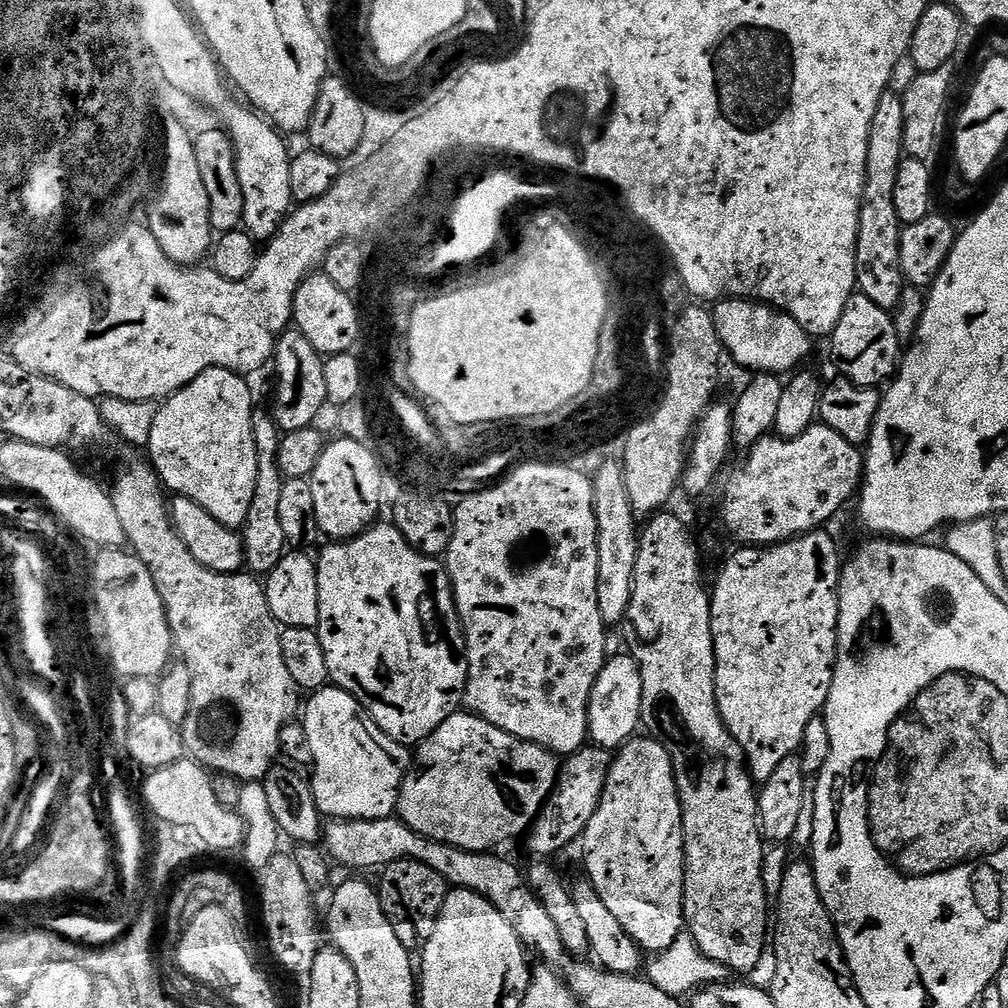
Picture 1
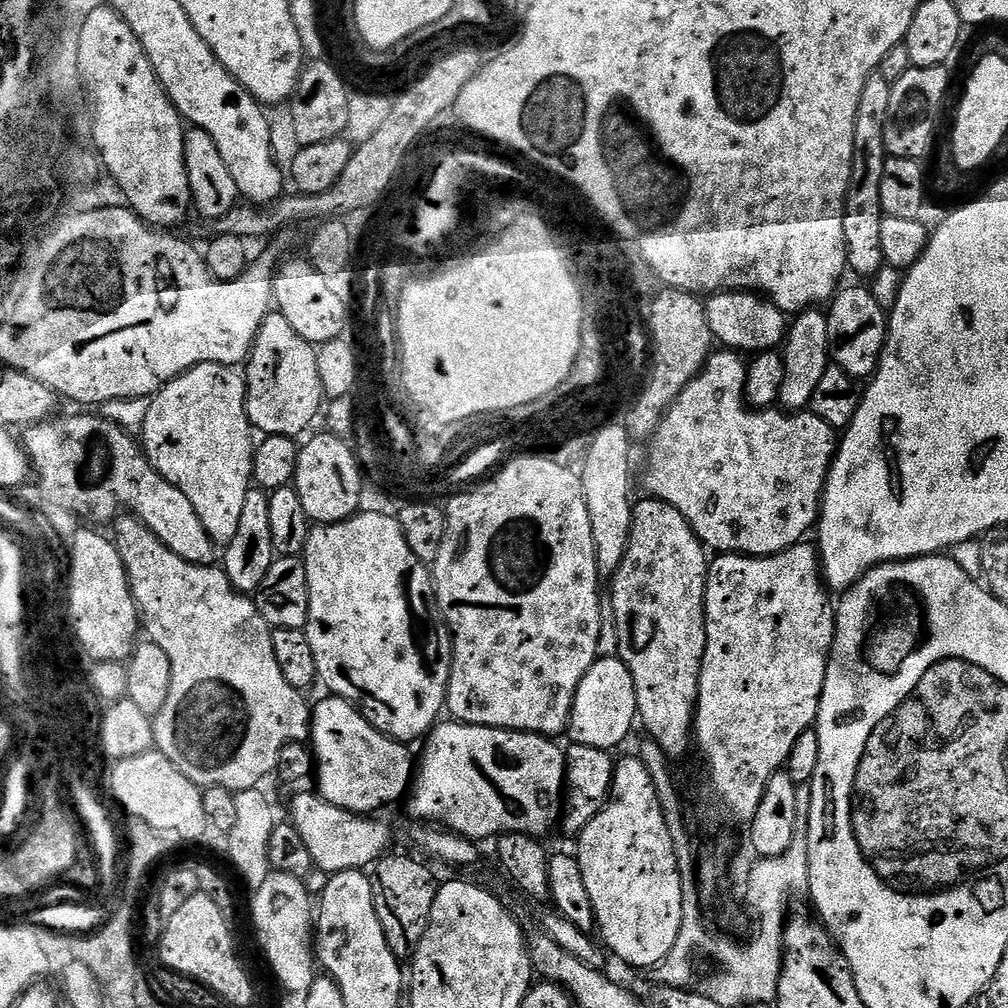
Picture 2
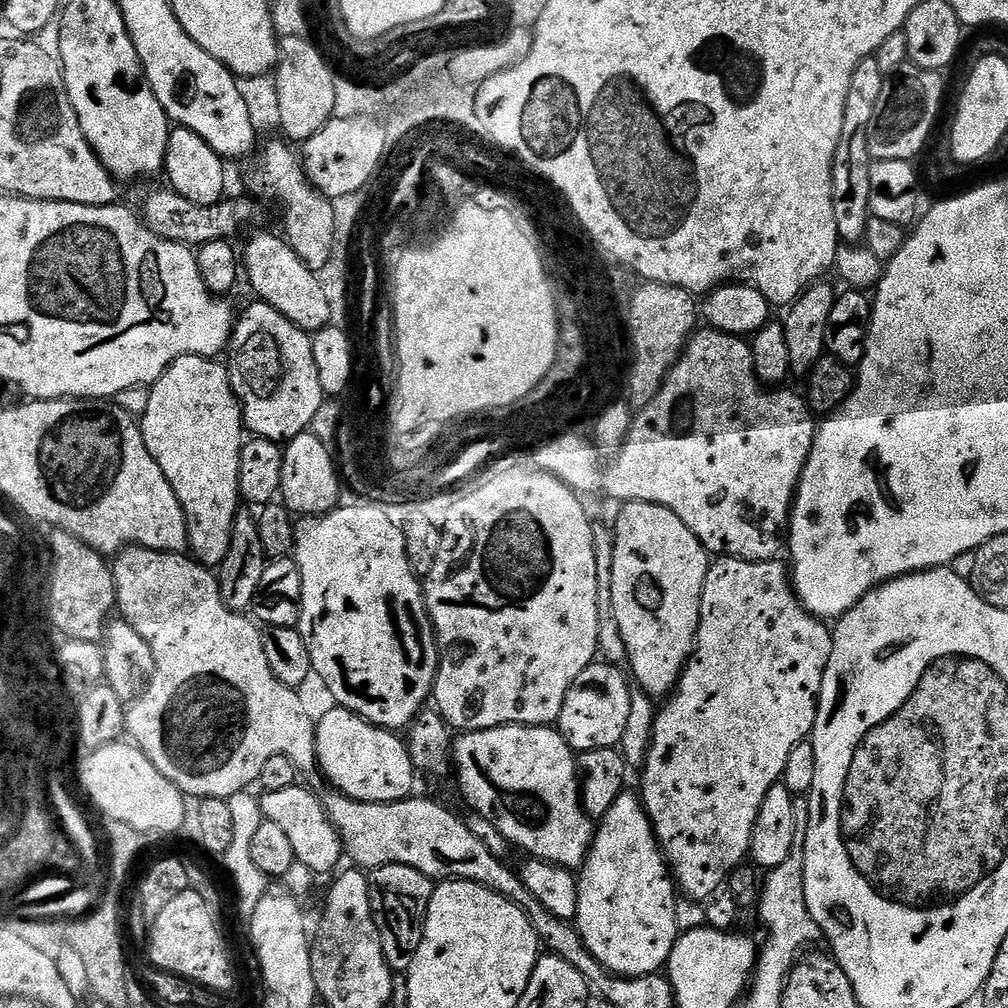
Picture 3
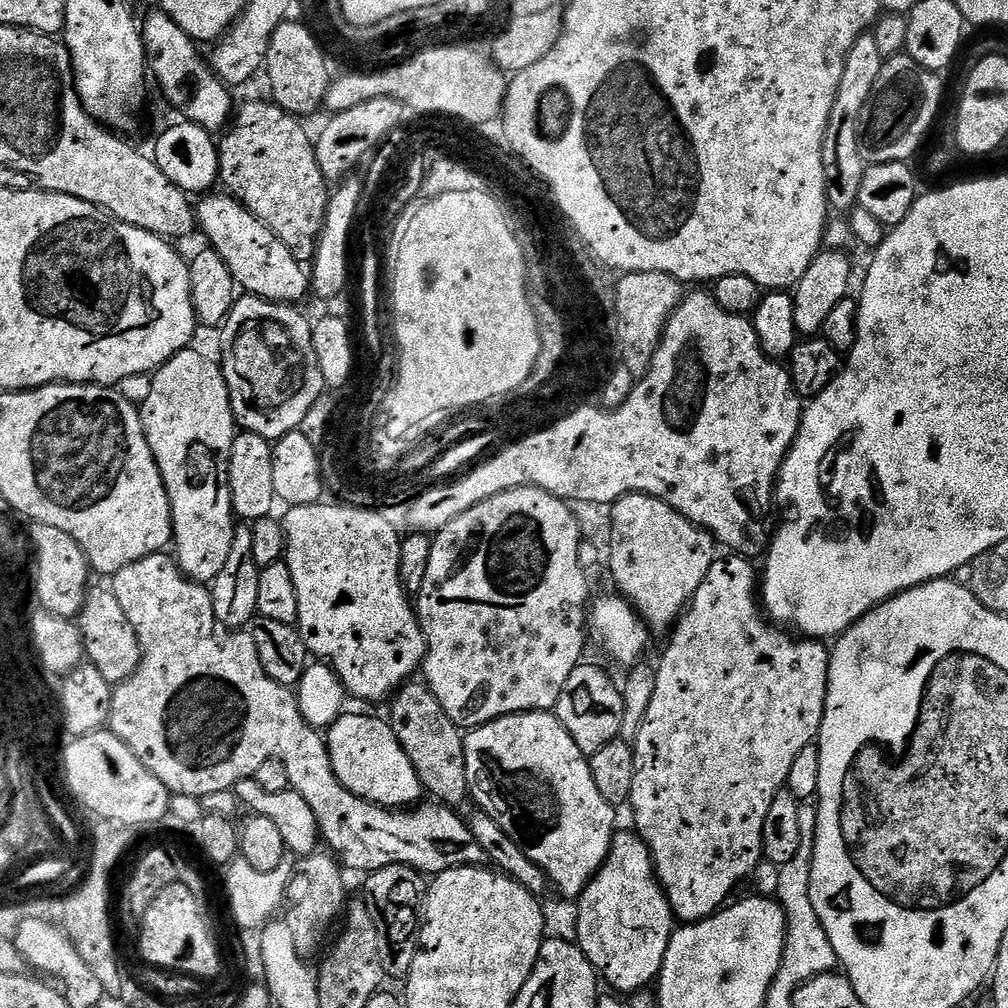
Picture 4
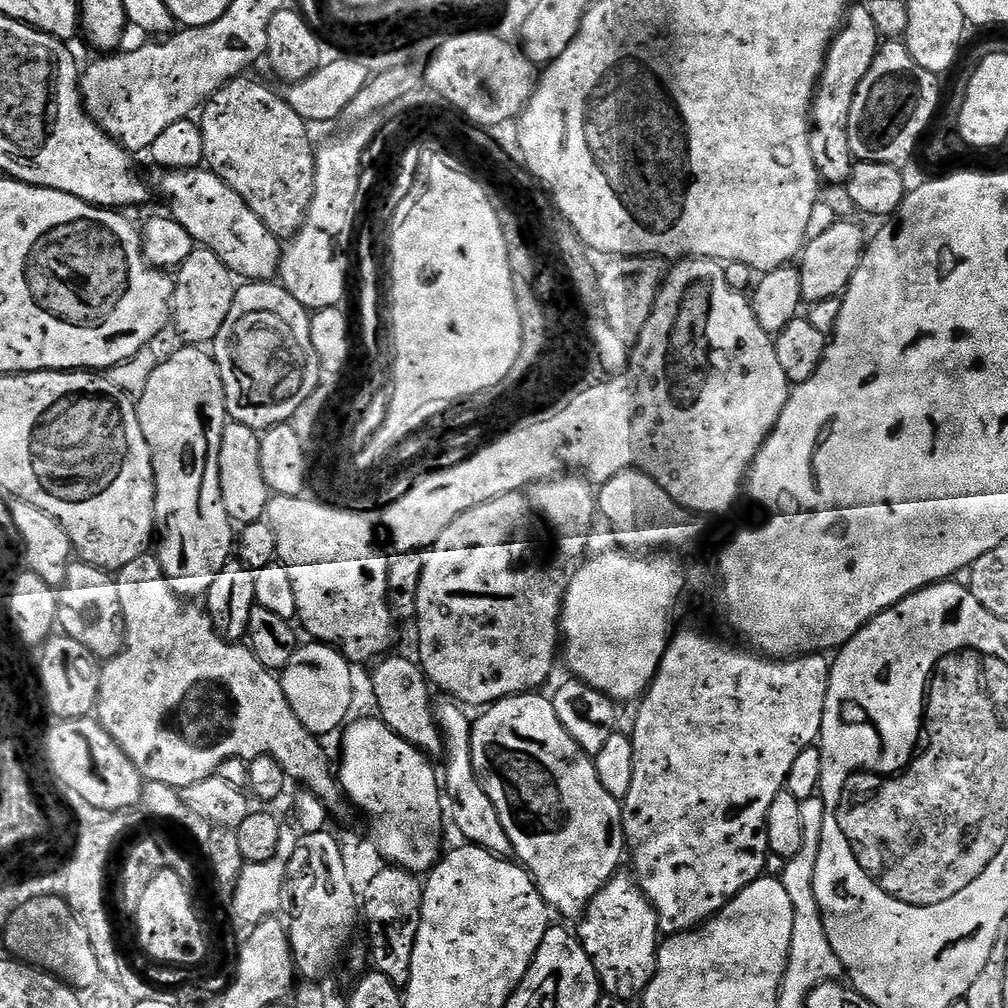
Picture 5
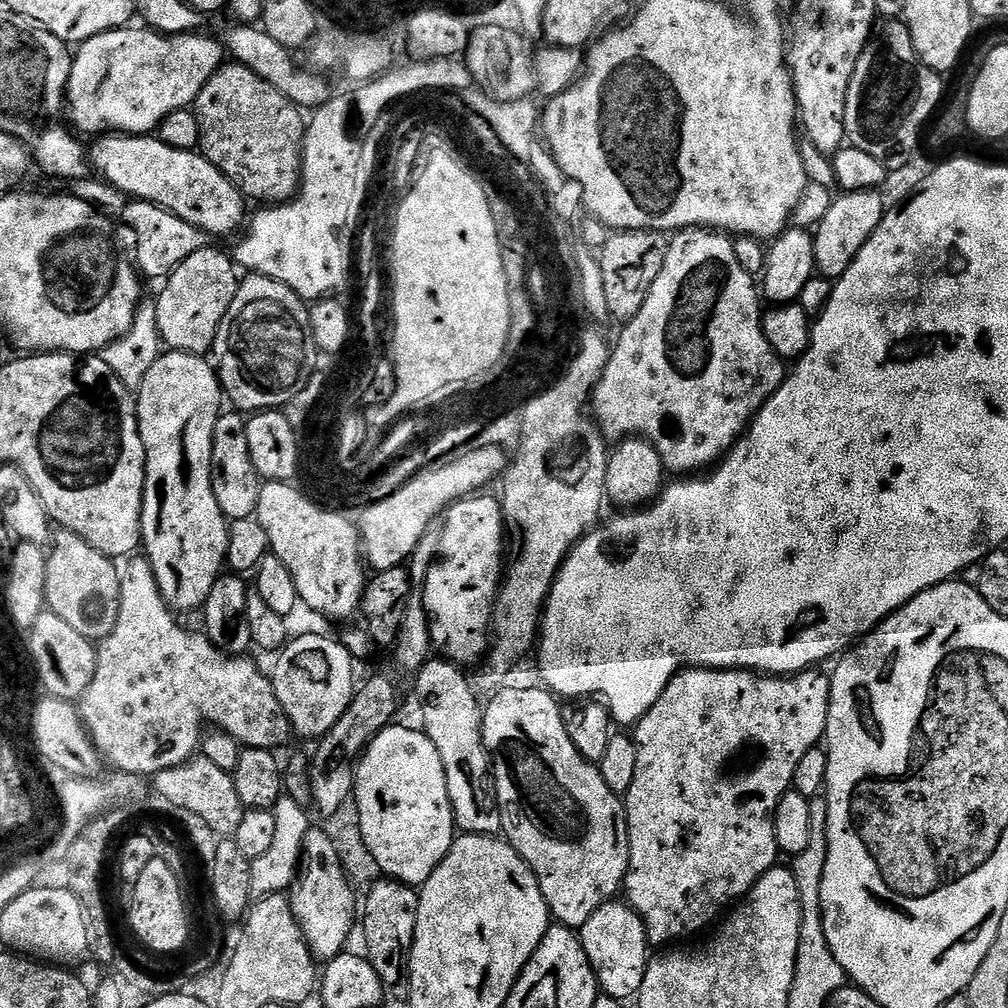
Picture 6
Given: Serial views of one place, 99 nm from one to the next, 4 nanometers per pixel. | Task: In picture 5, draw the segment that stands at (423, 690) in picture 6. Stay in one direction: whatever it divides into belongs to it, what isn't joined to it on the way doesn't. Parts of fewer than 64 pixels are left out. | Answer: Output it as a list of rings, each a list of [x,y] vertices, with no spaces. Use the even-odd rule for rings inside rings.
[[[444,702],[435,709],[436,718],[439,721],[440,729],[446,741],[446,761],[448,760],[448,769],[442,772],[442,780],[446,785],[446,792],[452,795],[452,812],[450,808],[450,816],[456,819],[456,828],[464,835],[463,839],[469,844],[476,844],[480,848],[486,849],[488,852],[494,853],[495,856],[503,856],[505,858],[513,855],[514,849],[510,842],[510,834],[506,834],[506,830],[502,826],[502,818],[498,818],[498,810],[494,806],[494,802],[490,802],[490,798],[486,794],[486,790],[482,786],[482,782],[476,777],[476,771],[472,765],[472,726],[473,717],[461,705],[455,702]]]

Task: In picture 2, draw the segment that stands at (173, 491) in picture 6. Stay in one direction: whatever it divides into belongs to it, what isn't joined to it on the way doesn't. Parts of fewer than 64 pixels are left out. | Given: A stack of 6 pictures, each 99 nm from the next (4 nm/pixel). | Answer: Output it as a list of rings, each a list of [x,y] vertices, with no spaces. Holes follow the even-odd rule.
[[[212,376],[205,384],[196,384],[189,392],[182,393],[180,398],[171,391],[161,391],[153,399],[146,414],[142,435],[142,451],[152,463],[153,470],[163,480],[174,485],[183,496],[190,498],[190,506],[194,506],[198,522],[202,522],[213,542],[218,546],[227,546],[238,534],[242,512],[246,510],[246,502],[254,488],[254,429],[248,421],[245,381],[236,376]]]

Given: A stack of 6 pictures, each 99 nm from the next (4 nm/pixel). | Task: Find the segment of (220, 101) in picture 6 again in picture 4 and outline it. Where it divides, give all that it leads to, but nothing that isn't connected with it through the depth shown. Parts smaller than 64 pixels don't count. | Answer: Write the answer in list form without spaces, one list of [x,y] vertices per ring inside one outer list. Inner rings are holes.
[[[252,100],[249,104],[244,104],[241,108],[239,105],[235,109],[235,119],[223,133],[225,136],[219,137],[218,140],[220,151],[218,180],[221,185],[225,184],[228,187],[225,189],[237,197],[248,211],[254,213],[282,241],[286,250],[290,250],[290,254],[294,254],[296,260],[308,262],[315,257],[316,245],[320,243],[320,232],[324,229],[330,184],[324,179],[322,170],[318,166],[313,137],[311,135],[308,137],[307,130],[300,125],[303,123],[286,110],[279,108],[275,102],[265,100]]]

